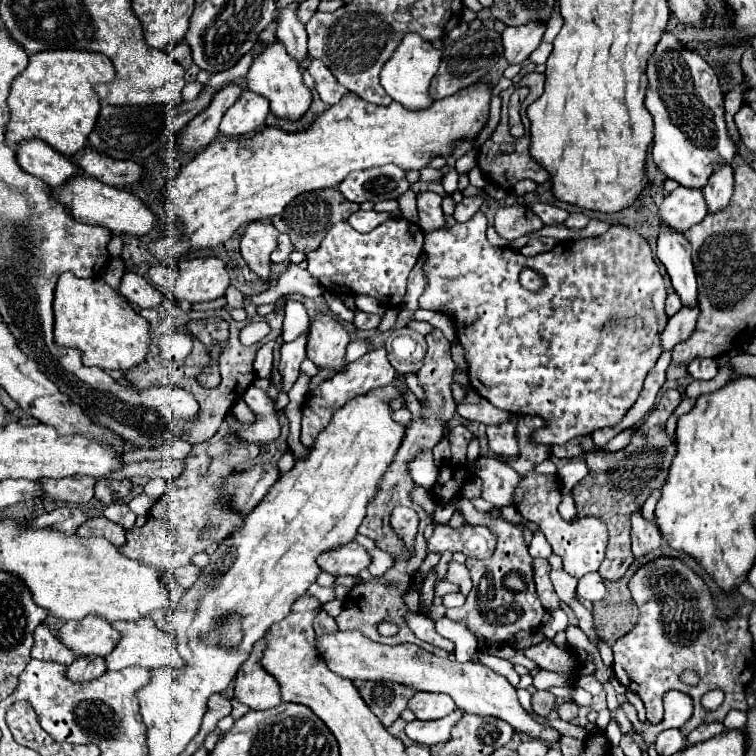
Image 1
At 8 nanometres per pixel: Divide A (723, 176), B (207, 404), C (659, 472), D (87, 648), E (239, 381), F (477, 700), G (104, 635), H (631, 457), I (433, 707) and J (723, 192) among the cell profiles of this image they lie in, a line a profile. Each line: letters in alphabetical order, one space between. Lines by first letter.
A J
B E
C H
D G
F
I

